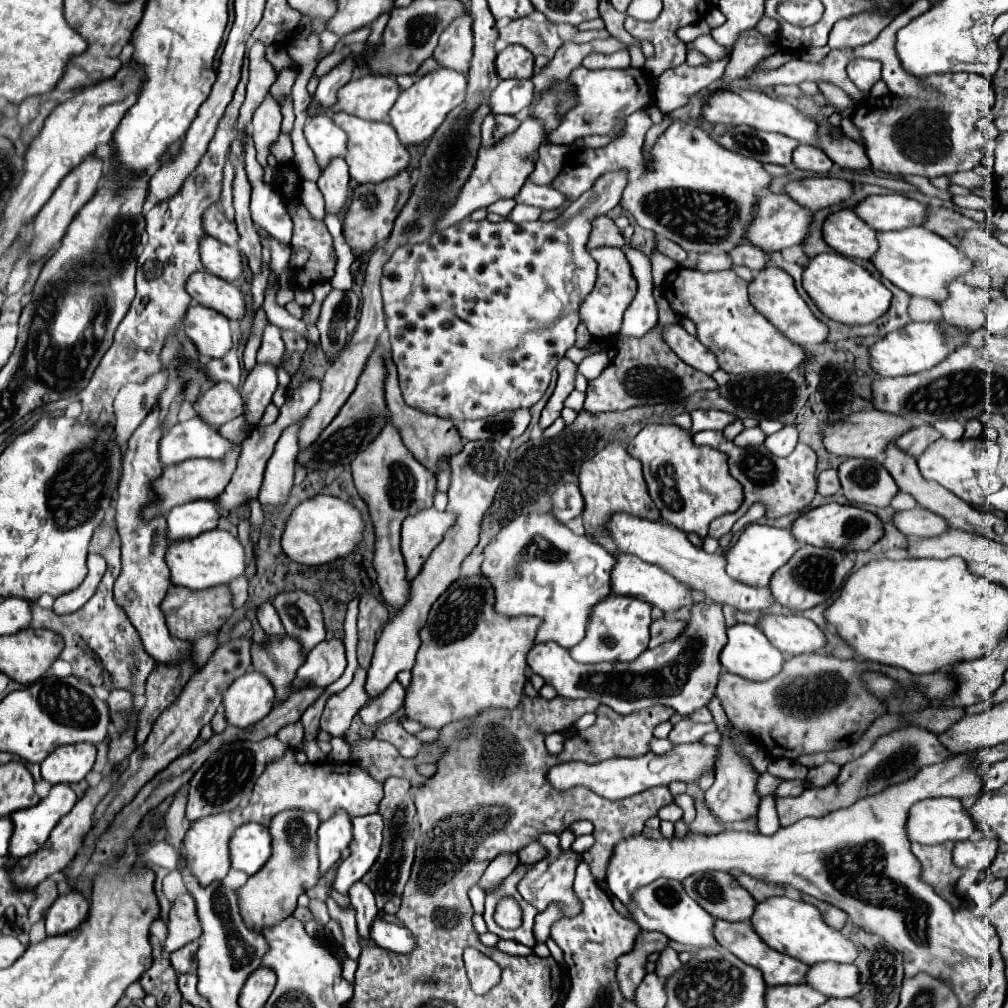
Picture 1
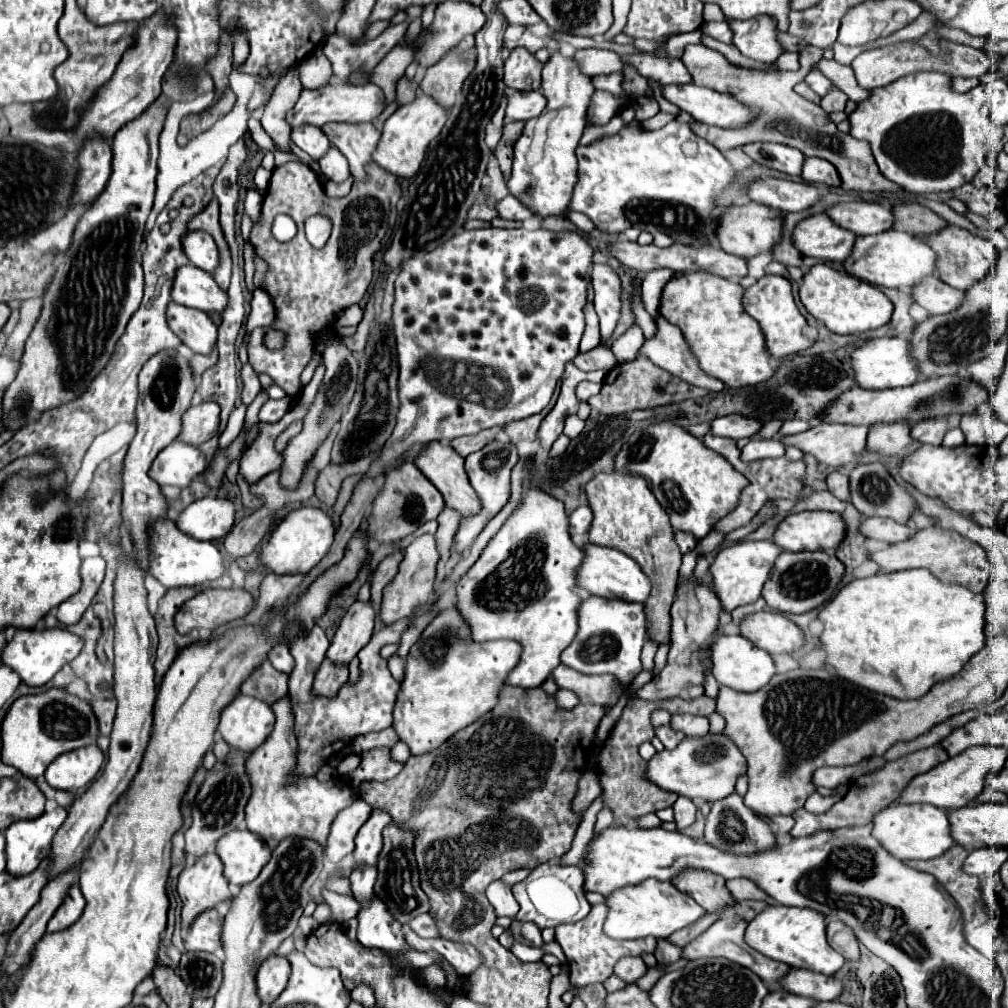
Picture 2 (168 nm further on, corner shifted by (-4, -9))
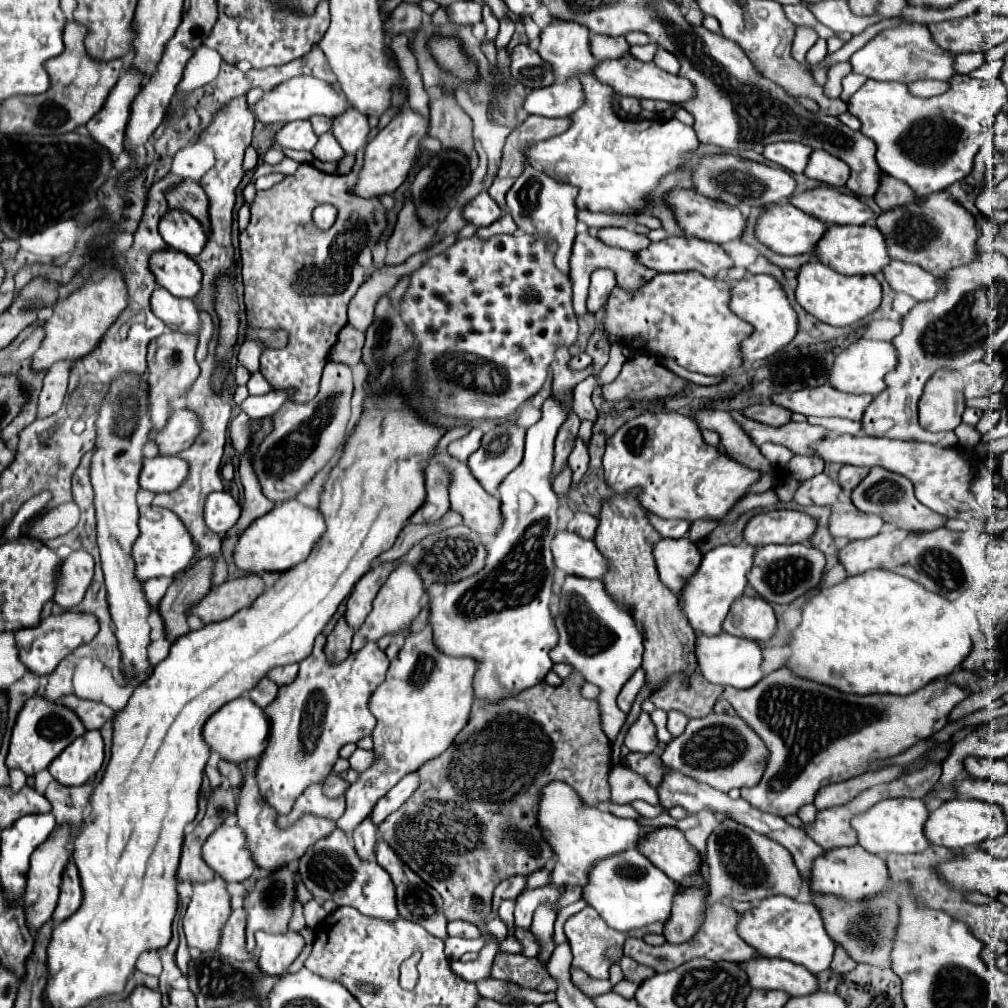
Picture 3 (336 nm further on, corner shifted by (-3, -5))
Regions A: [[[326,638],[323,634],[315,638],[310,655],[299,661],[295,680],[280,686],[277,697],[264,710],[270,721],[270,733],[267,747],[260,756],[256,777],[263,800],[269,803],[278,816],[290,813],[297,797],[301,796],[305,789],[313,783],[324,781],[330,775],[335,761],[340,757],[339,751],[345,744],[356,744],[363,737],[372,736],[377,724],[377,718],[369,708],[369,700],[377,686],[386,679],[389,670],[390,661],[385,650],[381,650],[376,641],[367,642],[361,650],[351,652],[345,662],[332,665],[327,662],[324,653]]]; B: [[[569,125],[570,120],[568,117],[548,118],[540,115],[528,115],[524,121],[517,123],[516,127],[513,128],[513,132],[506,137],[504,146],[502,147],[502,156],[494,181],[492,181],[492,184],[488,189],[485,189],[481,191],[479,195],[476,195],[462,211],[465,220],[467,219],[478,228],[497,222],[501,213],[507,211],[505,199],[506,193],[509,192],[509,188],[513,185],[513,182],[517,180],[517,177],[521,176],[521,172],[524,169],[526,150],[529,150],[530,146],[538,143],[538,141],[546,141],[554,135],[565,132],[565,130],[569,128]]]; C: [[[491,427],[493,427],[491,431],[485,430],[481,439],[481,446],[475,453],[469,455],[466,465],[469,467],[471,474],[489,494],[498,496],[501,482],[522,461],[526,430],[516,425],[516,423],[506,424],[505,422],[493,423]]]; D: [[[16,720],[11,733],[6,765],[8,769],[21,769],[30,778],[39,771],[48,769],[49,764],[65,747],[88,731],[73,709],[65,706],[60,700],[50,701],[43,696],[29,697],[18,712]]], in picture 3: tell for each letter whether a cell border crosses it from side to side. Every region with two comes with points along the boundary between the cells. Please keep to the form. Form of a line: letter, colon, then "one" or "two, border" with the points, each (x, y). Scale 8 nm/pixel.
A: one
B: two, border (487, 189), (488, 194), (502, 211)
C: one
D: one

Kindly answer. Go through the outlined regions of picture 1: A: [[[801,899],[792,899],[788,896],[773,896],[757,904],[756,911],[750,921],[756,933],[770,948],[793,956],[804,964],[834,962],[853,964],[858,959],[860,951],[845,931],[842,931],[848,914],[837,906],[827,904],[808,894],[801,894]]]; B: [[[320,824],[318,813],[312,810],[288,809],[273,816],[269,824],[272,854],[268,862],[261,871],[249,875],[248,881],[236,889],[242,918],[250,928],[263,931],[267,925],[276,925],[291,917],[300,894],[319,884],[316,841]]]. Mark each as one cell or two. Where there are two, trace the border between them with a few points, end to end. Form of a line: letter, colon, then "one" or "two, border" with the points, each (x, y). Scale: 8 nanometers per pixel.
A: two, border (801, 899), (811, 903), (821, 913), (821, 916), (827, 923), (840, 929)
B: one

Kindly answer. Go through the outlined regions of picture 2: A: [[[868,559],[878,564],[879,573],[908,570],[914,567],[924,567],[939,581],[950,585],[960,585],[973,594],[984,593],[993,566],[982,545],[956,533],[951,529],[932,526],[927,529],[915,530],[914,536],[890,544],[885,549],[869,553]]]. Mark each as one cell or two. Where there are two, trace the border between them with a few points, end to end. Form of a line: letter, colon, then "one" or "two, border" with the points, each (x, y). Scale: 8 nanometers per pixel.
A: one

